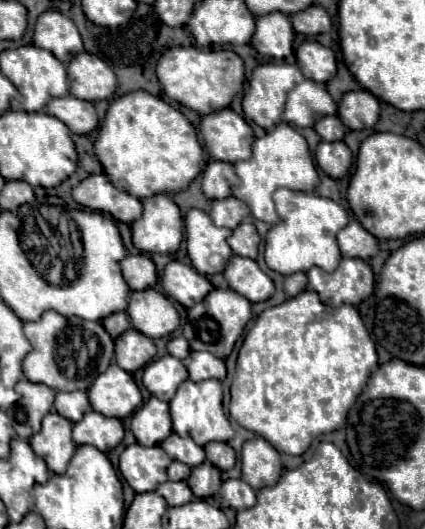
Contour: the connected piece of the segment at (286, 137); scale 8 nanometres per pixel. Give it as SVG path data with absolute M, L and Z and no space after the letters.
M275 125L271 131L267 131L265 137L255 139L253 157L249 161L237 161L235 173L239 185L233 187L233 197L245 201L255 219L261 219L271 225L277 223L277 211L273 203L275 189L287 187L297 191L313 191L319 185L319 175L311 161L307 141L291 125Z

